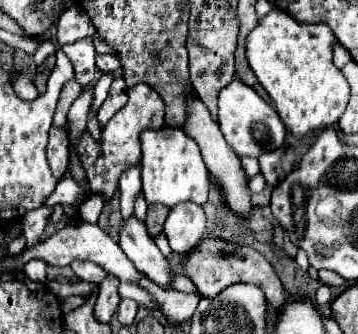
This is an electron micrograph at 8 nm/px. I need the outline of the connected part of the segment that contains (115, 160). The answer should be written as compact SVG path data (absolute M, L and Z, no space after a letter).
M137 83L137 85L129 87L127 105L119 113L115 113L111 117L111 121L107 123L107 127L103 129L101 145L95 143L95 139L89 133L85 133L85 137L81 139L77 151L79 151L81 165L83 165L85 173L87 173L91 193L103 193L105 199L111 199L113 191L117 189L121 171L139 163L139 157L141 157L139 135L141 135L141 131L165 127L163 115L165 115L165 105L163 105L163 99L159 97L159 93L153 91L145 83Z

